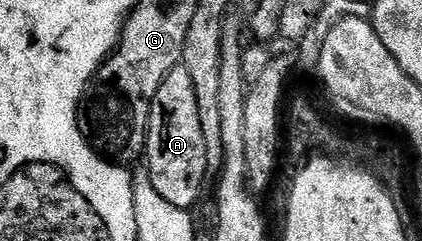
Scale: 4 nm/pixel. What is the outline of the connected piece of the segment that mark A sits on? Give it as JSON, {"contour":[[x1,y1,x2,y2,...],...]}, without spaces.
{"contour":[[182,66,169,70,151,103,146,160,157,194,161,194,161,198,165,198,165,202,170,202,172,206,194,209,194,204,203,192,203,176,208,175,205,134,198,114,193,78,189,78,189,71]]}

